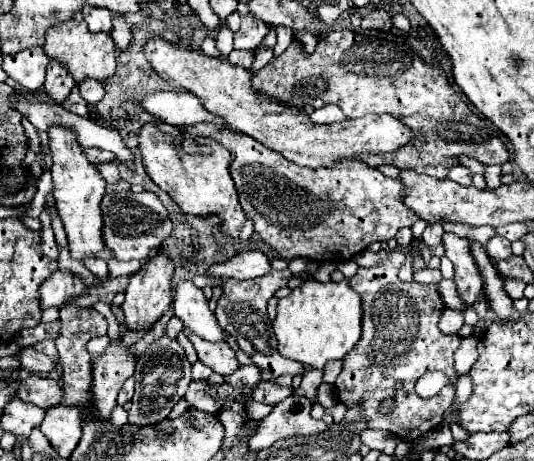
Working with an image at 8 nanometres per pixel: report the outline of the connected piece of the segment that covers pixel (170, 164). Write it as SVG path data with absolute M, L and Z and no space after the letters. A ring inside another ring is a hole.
M167 123L145 125L141 129L139 151L147 175L157 187L169 193L169 197L179 205L183 213L199 217L217 215L221 219L221 233L225 237L237 239L245 223L245 213L237 201L233 179L229 177L229 163L233 161L233 155L213 139L201 139L201 143L207 143L213 149L211 155L187 155L181 151L181 137L177 133L179 129Z

